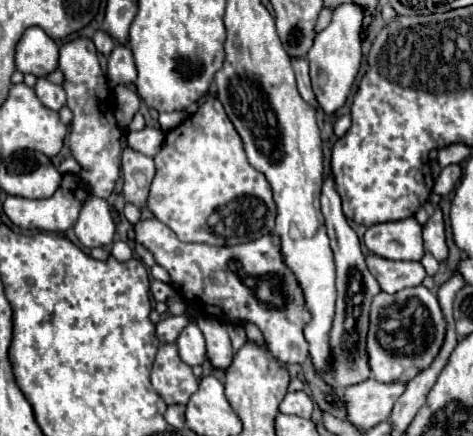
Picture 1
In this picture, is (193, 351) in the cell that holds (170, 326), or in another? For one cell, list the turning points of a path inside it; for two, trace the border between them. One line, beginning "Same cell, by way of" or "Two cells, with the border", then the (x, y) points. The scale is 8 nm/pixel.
Two cells, with the border (175, 343), (176, 339), (179, 337), (179, 334), (182, 332), (182, 329), (186, 327), (186, 325), (189, 325), (189, 322), (192, 319)

